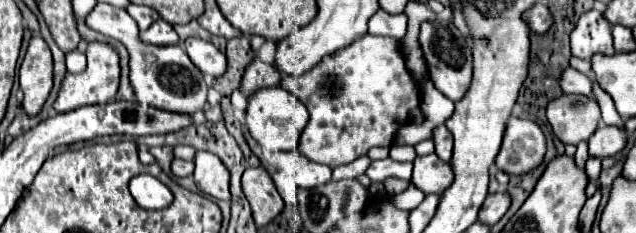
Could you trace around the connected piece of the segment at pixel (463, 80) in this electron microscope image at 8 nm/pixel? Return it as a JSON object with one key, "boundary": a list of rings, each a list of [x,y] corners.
{"boundary":[[[435,20],[431,24],[423,24],[423,32],[419,34],[421,48],[425,52],[427,68],[435,86],[453,102],[461,100],[471,84],[471,50],[465,42],[465,36],[449,22],[449,20]]]}

